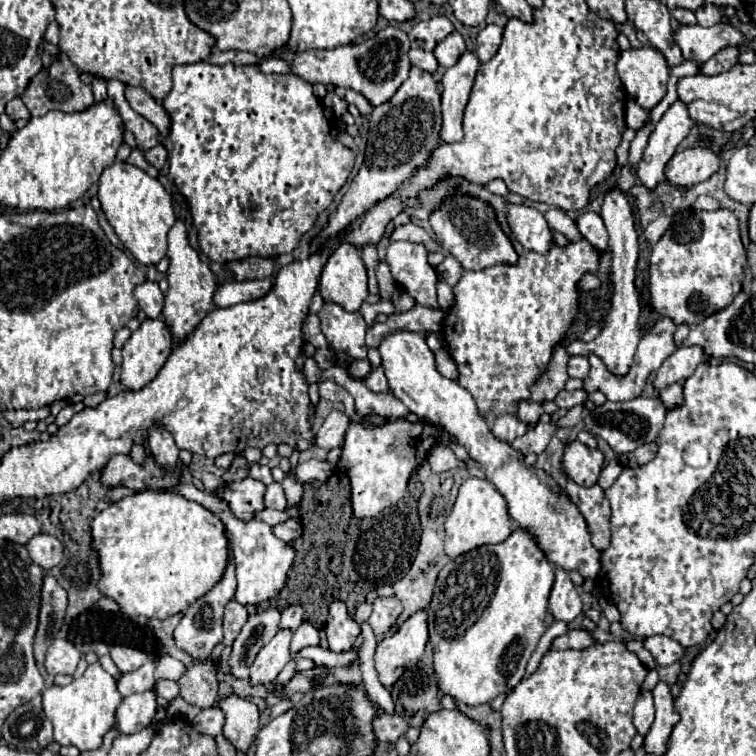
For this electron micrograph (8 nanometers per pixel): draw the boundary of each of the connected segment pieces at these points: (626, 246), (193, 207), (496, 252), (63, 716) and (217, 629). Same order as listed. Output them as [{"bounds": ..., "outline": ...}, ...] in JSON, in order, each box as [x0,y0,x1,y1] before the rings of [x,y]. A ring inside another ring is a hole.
[{"bounds":[566,189,642,375],"outline":[[[614,189],[606,195],[600,217],[608,229],[608,251],[612,255],[612,283],[614,283],[614,295],[612,295],[612,303],[610,303],[610,313],[606,317],[606,325],[604,329],[598,333],[598,337],[590,343],[576,339],[566,347],[568,355],[596,355],[604,361],[604,365],[614,373],[614,375],[626,375],[632,361],[634,361],[634,353],[638,347],[638,341],[642,337],[640,325],[638,325],[638,317],[640,317],[640,303],[638,303],[638,291],[634,285],[634,277],[636,277],[636,261],[638,261],[638,235],[636,235],[636,225],[634,225],[634,217],[632,217],[632,209],[628,203],[628,197]]]},{"bounds":[164,63,356,263],"outline":[[[190,63],[190,65],[176,65],[172,71],[172,91],[164,99],[164,109],[168,111],[172,123],[170,123],[170,141],[172,141],[172,155],[170,155],[170,175],[174,177],[176,187],[180,193],[188,199],[190,213],[194,219],[194,227],[198,231],[198,243],[204,255],[208,255],[212,261],[226,263],[226,261],[236,261],[244,259],[248,255],[260,255],[260,257],[278,257],[284,253],[292,253],[300,237],[312,229],[318,213],[328,209],[332,203],[334,195],[340,191],[340,187],[346,183],[352,167],[356,153],[342,143],[336,141],[332,135],[332,117],[326,113],[324,105],[320,99],[314,97],[312,85],[296,75],[266,75],[254,65],[212,65],[212,63]]]},{"bounds":[430,193,518,269],"outline":[[[462,193],[446,197],[440,203],[440,207],[430,213],[430,225],[444,251],[454,255],[464,269],[484,269],[502,263],[504,265],[518,263],[518,253],[514,251],[510,237],[502,231],[494,209],[478,197]]]},{"bounds":[44,663,122,751],"outline":[[[100,663],[88,665],[86,673],[72,681],[66,687],[52,685],[44,691],[44,713],[54,725],[54,741],[60,745],[74,745],[80,751],[98,749],[102,745],[102,737],[114,727],[116,723],[116,709],[122,703],[122,695],[116,687],[116,679],[108,675]]]},{"bounds":[174,561,236,661],"outline":[[[230,561],[222,581],[208,591],[204,597],[200,597],[194,605],[188,607],[188,611],[182,615],[180,623],[174,629],[174,641],[178,645],[178,649],[186,651],[188,655],[194,657],[194,661],[204,661],[208,659],[210,651],[222,641],[222,615],[224,615],[224,605],[232,599],[236,591],[236,577],[234,577],[234,563]]]}]

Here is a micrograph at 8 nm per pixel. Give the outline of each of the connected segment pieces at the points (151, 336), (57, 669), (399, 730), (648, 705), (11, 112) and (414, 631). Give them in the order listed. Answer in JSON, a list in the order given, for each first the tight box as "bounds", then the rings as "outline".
[{"bounds":[122,319,174,391],"outline":[[[144,319],[122,347],[124,387],[136,391],[144,387],[144,383],[150,383],[152,375],[156,375],[170,357],[172,343],[174,339],[164,319]]]},{"bounds":[44,639,80,675],"outline":[[[54,639],[52,645],[48,647],[48,653],[46,653],[46,661],[44,661],[44,667],[50,675],[72,675],[76,671],[76,665],[80,661],[80,651],[68,643],[66,639]]]},{"bounds":[376,711,408,741],"outline":[[[380,711],[380,715],[376,717],[376,737],[378,741],[396,741],[398,737],[402,737],[406,733],[408,725],[404,719],[400,719],[400,715],[388,715],[384,711]]]},{"bounds":[633,691,655,737],"outline":[[[642,691],[633,708],[633,723],[636,730],[644,737],[649,731],[655,717],[653,695],[650,691]]]},{"bounds":[6,97,30,119],"outline":[[[16,97],[16,99],[12,99],[8,105],[6,105],[6,113],[8,113],[8,117],[10,119],[30,119],[30,113],[28,113],[28,109],[26,109],[26,105],[22,103],[22,99],[20,97]]]},{"bounds":[376,609,428,687],"outline":[[[420,609],[410,615],[394,635],[384,637],[376,647],[376,671],[380,683],[392,687],[408,665],[416,665],[428,643],[428,611]]]}]

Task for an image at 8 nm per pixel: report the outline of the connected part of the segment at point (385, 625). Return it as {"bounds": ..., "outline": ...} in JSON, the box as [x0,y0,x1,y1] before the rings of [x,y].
{"bounds":[368,597,402,635],"outline":[[[376,597],[372,603],[372,615],[368,619],[376,635],[384,635],[396,623],[402,613],[402,603],[396,597]]]}

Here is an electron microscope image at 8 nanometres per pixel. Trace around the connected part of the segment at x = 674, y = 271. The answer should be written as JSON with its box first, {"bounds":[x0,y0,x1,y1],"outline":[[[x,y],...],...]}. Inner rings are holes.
{"bounds":[650,209,746,325],"outline":[[[728,209],[682,211],[650,253],[652,307],[676,325],[698,325],[708,315],[722,311],[741,291],[746,251],[740,241],[738,219]]]}

